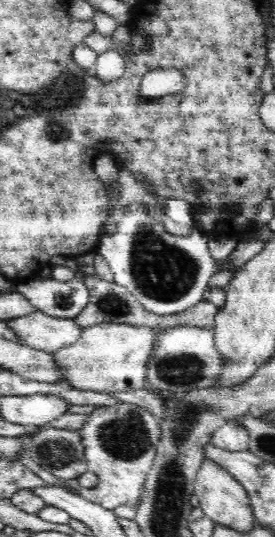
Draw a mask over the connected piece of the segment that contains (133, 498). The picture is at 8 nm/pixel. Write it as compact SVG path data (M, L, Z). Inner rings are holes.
M115 402L110 406L97 407L87 415L87 423L83 423L79 433L83 437L88 471L99 477L99 484L87 489L75 480L70 492L107 510L115 510L120 506L136 509L144 499L144 485L154 465L161 437L160 419L139 405Z

